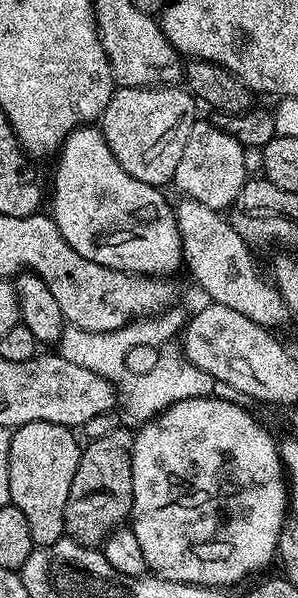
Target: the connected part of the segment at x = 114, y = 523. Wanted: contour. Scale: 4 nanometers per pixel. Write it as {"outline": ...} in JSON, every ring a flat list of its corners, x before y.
{"outline":[[115,428,80,451,77,474,73,474,73,482,69,486,69,502,65,502,63,519,64,533,78,544,102,545,130,517,133,506,131,455,134,445,132,429]]}

